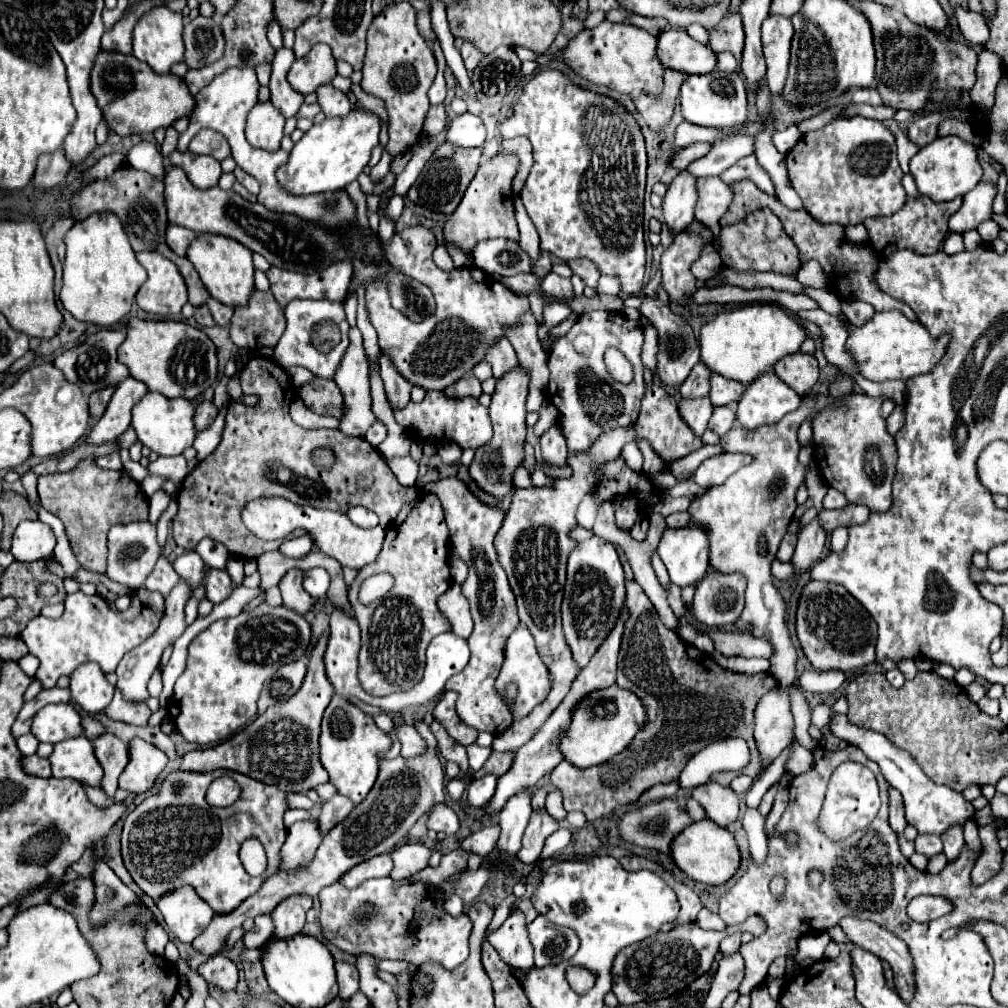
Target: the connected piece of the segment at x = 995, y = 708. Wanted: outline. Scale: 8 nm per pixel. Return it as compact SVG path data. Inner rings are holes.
M981 698L981 700L977 702L977 706L979 706L981 712L985 712L985 714L989 714L989 716L997 716L997 714L999 714L999 702L997 702L997 700Z

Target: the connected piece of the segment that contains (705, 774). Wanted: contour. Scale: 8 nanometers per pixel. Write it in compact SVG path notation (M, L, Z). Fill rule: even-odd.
M735 737L715 740L711 746L705 746L697 752L679 776L679 786L691 790L703 782L709 782L711 774L725 770L741 770L749 764L751 752L744 739Z

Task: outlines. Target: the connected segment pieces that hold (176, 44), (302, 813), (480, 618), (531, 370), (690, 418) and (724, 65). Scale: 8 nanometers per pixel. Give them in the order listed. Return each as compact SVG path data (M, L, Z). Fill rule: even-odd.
M167 6L153 8L151 12L141 16L139 24L133 30L133 56L147 62L153 72L169 74L171 66L183 62L185 56L185 44L181 32L183 32L183 18L179 12L171 12Z
M287 810L285 812L285 828L289 828L293 822L307 820L307 818L311 818L311 814L307 810Z
M441 478L437 482L425 484L423 490L437 494L451 532L451 546L469 566L469 574L461 584L461 588L463 588L463 596L471 606L471 616L475 622L473 634L467 640L471 648L471 660L465 666L465 670L461 670L459 674L451 676L451 680L447 680L445 690L455 690L459 694L457 714L467 726L475 728L477 732L489 732L497 736L511 726L513 716L507 710L507 706L497 698L493 690L493 682L503 666L505 642L511 636L511 632L515 632L515 624L519 624L515 596L509 588L505 570L497 562L497 554L493 546L493 538L503 522L503 512L501 508L489 508L481 504L459 478Z
M529 312L523 318L523 324L509 332L507 340L513 344L519 364L525 368L529 376L529 396L527 396L527 410L539 410L545 400L545 388L549 380L547 370L547 354L543 352L537 336L535 316Z
M709 398L679 402L679 414L683 422L695 432L695 436L703 436L707 428L707 420L711 418L711 412L713 412L713 404L709 402Z
M717 54L717 68L723 70L723 72L735 72L737 70L737 60L731 54ZM719 56L721 56L721 62L719 62Z

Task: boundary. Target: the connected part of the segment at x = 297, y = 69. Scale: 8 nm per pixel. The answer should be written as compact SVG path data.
M315 44L307 56L293 62L287 80L289 84L301 92L311 94L321 84L329 84L337 74L337 60L327 44Z

